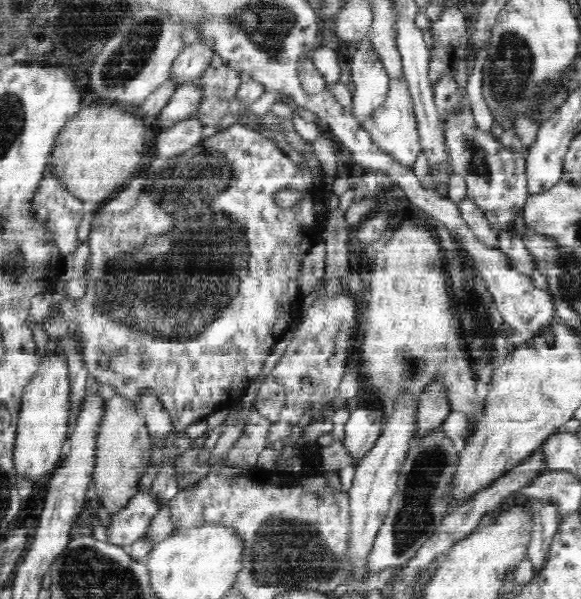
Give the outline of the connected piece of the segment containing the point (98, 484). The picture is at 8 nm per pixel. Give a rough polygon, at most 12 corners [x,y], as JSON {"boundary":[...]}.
{"boundary":[[103,401],[89,488],[108,512],[148,467],[144,417]]}

